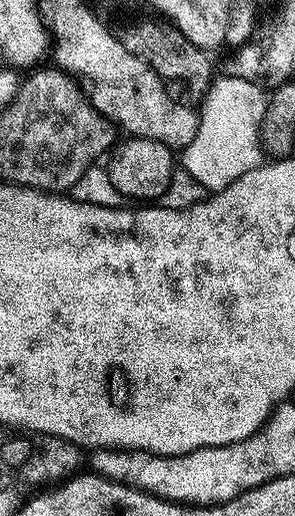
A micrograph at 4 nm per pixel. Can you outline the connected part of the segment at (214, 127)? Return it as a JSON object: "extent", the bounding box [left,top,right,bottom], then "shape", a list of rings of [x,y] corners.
{"extent":[182,75,269,193],"shape":[[[217,75],[211,83],[210,90],[205,92],[202,97],[204,105],[198,108],[200,118],[198,134],[194,134],[194,142],[190,142],[190,146],[186,146],[182,150],[183,171],[197,180],[209,193],[213,193],[220,192],[230,186],[230,182],[242,178],[242,174],[258,167],[262,162],[260,127],[268,109],[268,102],[269,97],[266,95],[265,89],[255,79],[241,75]]]}

